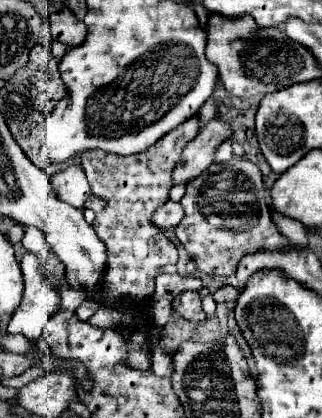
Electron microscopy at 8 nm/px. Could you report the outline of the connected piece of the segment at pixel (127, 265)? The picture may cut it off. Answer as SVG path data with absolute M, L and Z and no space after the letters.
M192 117L188 119L188 123L182 123L182 127L176 127L176 131L170 131L168 135L164 135L164 139L160 139L154 147L150 147L144 153L122 157L122 155L104 153L104 151L86 151L82 155L82 169L86 171L88 183L92 187L92 195L104 197L108 201L108 207L98 215L100 231L96 231L100 233L100 239L104 239L108 247L108 275L104 275L104 279L108 279L108 295L100 299L102 303L112 303L118 299L118 295L130 295L136 301L152 297L154 277L160 273L160 267L178 261L178 251L174 243L158 227L152 225L150 215L156 207L168 201L168 189L172 187L172 179L170 179L172 167L180 161L180 151L184 149L184 143L188 143L196 135L198 135L198 119Z

